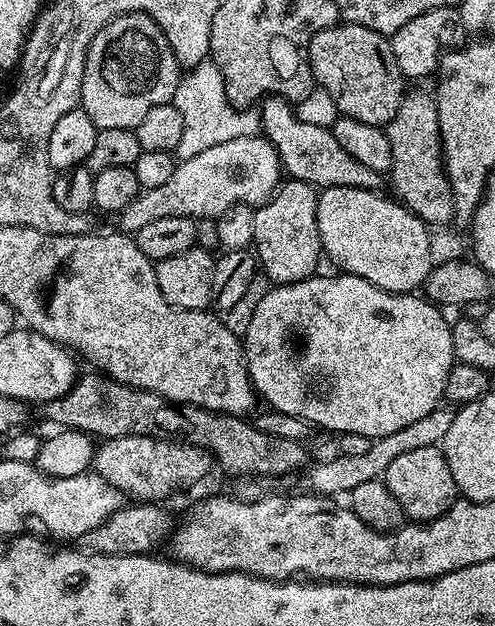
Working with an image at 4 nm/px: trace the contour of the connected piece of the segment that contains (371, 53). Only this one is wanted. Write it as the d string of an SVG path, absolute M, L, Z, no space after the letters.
M353 24L324 28L310 41L310 67L315 83L332 96L341 117L384 128L396 116L404 97L404 79L387 35Z

